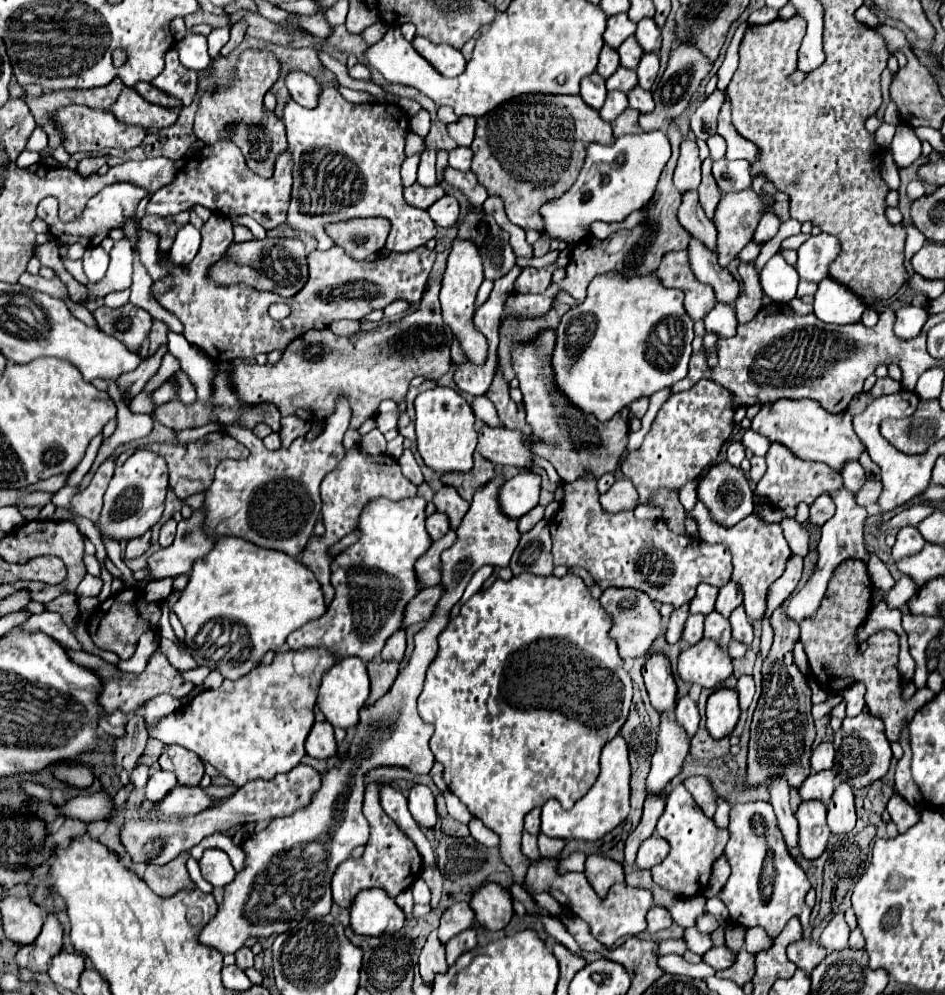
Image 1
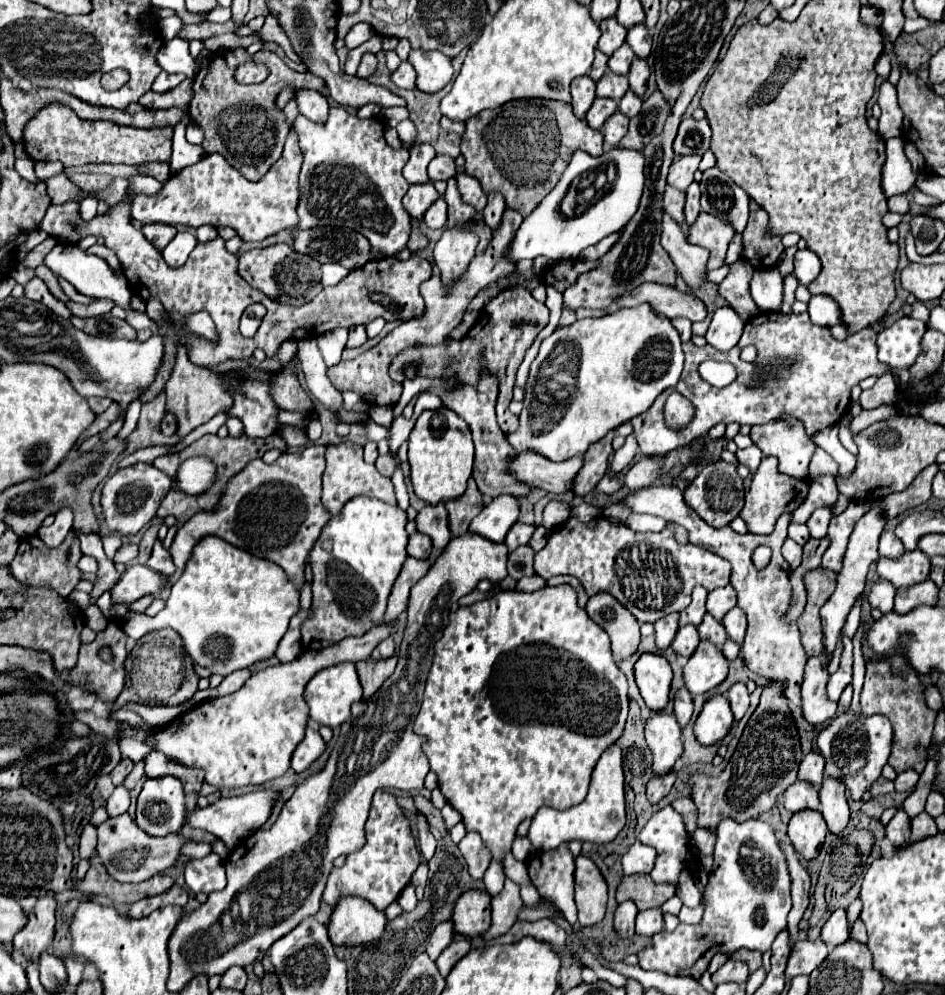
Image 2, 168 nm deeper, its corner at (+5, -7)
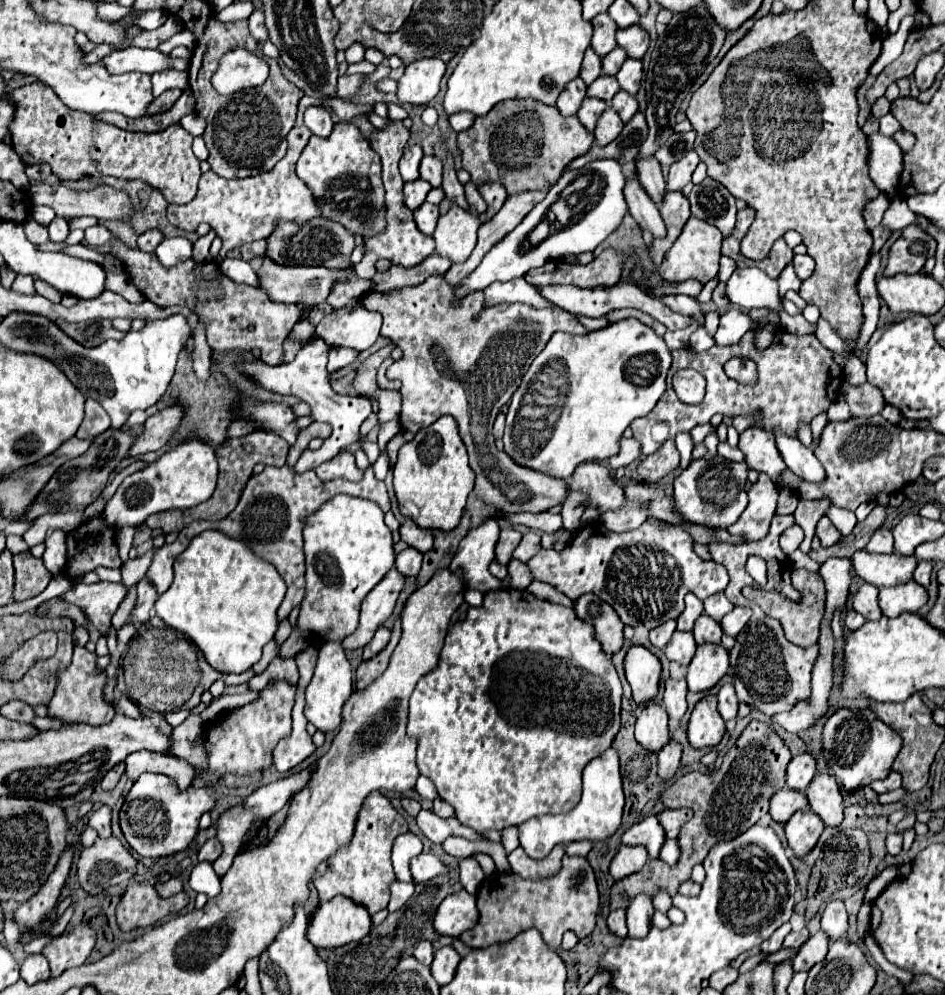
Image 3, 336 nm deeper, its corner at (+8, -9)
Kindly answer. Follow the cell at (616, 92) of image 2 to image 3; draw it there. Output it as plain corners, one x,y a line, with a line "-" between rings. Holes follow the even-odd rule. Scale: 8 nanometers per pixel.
602,74
602,76
598,76
594,80
594,84
588,86
588,96
594,96
594,98
600,98
600,100
610,102
618,90
620,90
620,84
618,84
616,76

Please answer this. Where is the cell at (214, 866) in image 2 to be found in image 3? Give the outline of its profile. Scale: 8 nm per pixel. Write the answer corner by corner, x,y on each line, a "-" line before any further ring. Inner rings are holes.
198,862
192,868
188,884
194,892
202,892
208,898
214,898
220,894
220,878
218,874
214,874
214,868
210,862

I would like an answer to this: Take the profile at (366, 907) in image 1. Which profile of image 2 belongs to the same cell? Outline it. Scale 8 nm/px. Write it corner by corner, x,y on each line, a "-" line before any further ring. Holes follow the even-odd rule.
345,896
337,902
327,922
329,940
335,946
359,946
377,940
385,930
387,918
365,898

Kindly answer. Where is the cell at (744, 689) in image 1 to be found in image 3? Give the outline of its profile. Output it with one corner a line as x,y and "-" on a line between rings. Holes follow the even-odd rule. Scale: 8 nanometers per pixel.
724,684
718,692
718,712
724,720
734,720
738,714
738,698
732,684

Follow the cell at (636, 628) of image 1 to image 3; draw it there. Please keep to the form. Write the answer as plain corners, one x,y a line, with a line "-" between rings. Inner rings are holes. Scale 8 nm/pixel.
584,594
574,602
576,616
590,622
596,628
596,638
600,640
606,654
614,654
624,644
624,624
618,620
616,610
602,602
596,594

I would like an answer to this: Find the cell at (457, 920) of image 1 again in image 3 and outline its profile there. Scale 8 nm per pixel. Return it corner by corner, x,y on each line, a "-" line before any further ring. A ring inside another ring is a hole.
426,940
426,942
420,942
414,950
414,956
418,962
422,962
424,966
430,966
432,964
432,958
434,958
434,948
432,948
432,942

